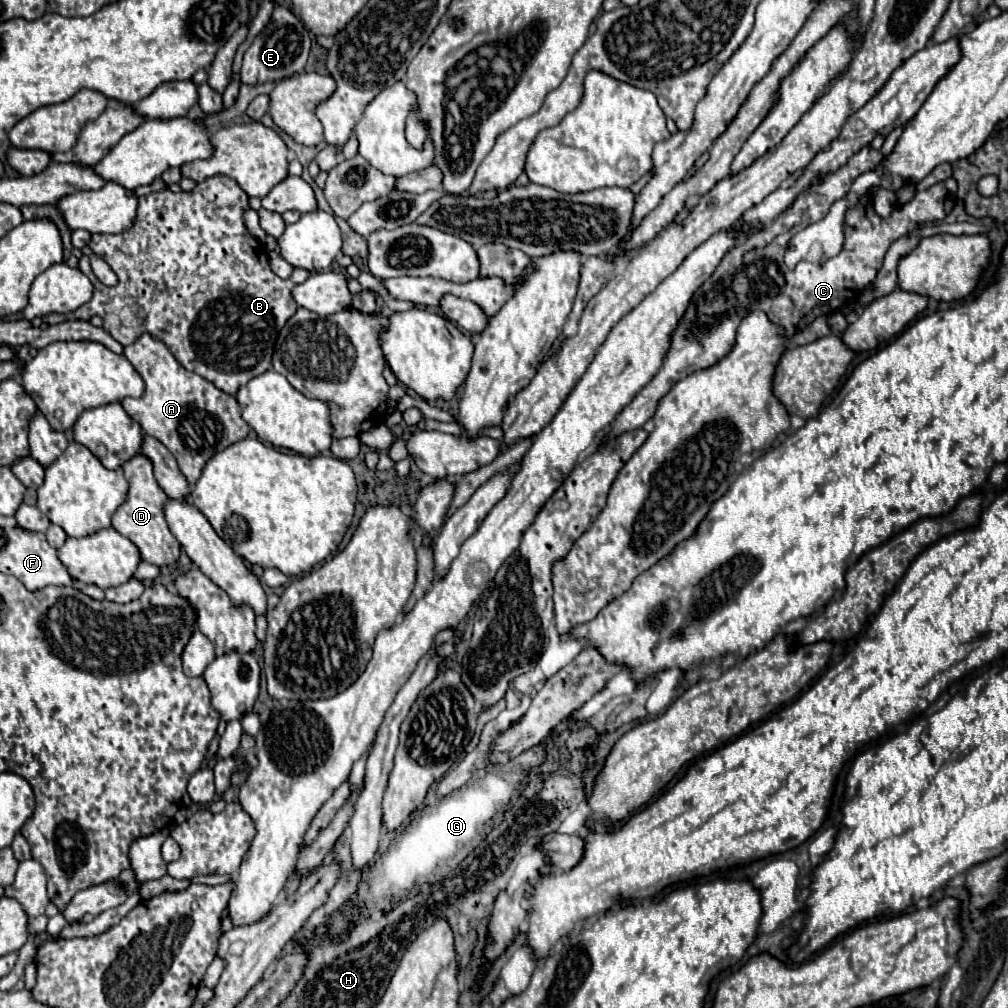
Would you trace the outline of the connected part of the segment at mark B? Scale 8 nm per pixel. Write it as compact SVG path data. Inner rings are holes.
M211 176L199 182L191 192L161 190L141 196L131 228L121 234L93 234L89 242L89 248L119 276L119 284L115 288L101 284L91 270L89 258L81 256L79 270L89 276L95 286L91 300L69 314L47 314L43 322L57 324L65 318L91 320L93 316L101 316L103 328L123 346L133 344L147 332L155 340L165 342L177 362L187 370L203 376L219 390L235 394L251 378L271 370L271 354L279 330L297 310L291 288L311 276L303 268L295 268L287 280L273 274L265 244L257 242L245 226L245 210L249 210L249 196L227 176Z

